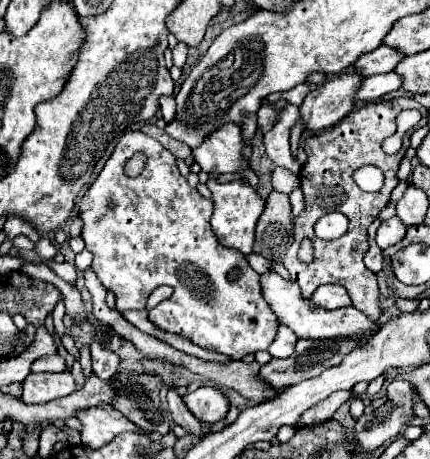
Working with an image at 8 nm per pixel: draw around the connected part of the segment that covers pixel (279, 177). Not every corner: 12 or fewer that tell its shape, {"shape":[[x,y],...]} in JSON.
{"shape":[[285,168],[271,172],[273,190],[289,194],[299,186],[299,176]]}

